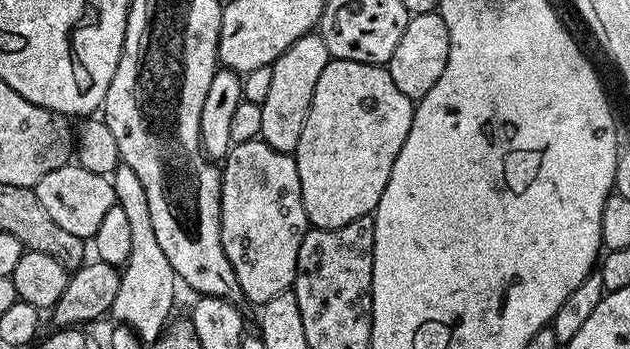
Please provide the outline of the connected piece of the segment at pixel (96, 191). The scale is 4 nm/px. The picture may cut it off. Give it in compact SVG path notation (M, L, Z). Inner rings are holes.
M68 164L41 176L41 180L33 187L37 200L45 207L45 212L56 224L61 224L65 232L73 232L73 236L84 240L94 239L101 220L109 208L116 206L115 184L106 174L89 172L78 164Z

